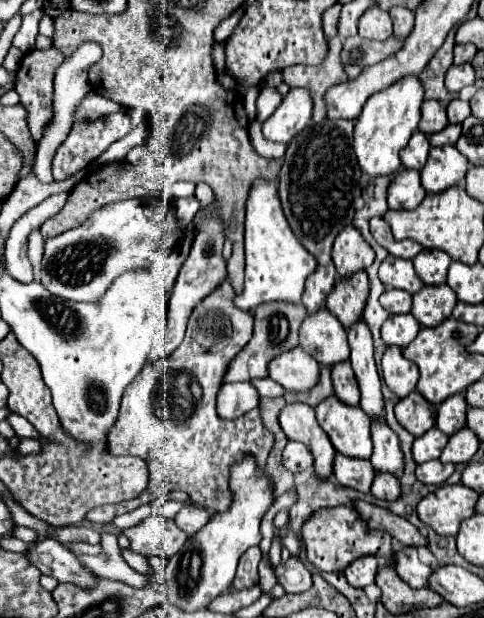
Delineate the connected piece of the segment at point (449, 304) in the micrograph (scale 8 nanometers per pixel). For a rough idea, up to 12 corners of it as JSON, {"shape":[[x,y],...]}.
{"shape":[[448,285],[412,295],[412,315],[424,327],[448,319],[458,301]]}

